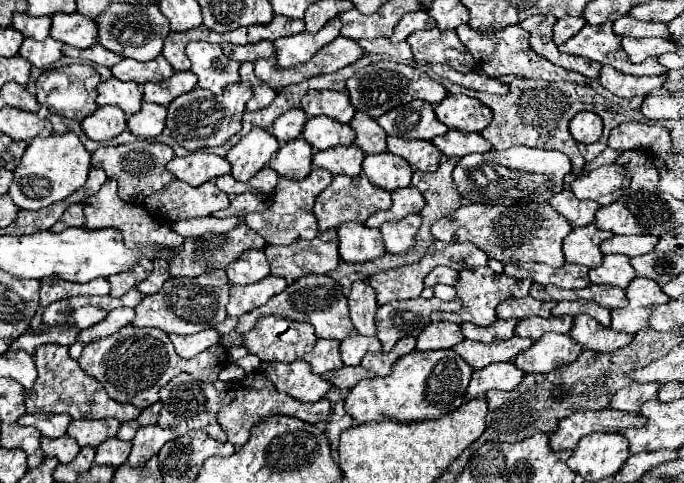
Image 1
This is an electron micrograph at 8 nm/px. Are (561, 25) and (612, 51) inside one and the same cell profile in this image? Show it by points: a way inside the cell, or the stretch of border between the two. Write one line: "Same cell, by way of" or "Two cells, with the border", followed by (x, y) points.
Two cells, with the border (557, 46), (561, 46), (572, 36), (578, 34), (587, 23)

